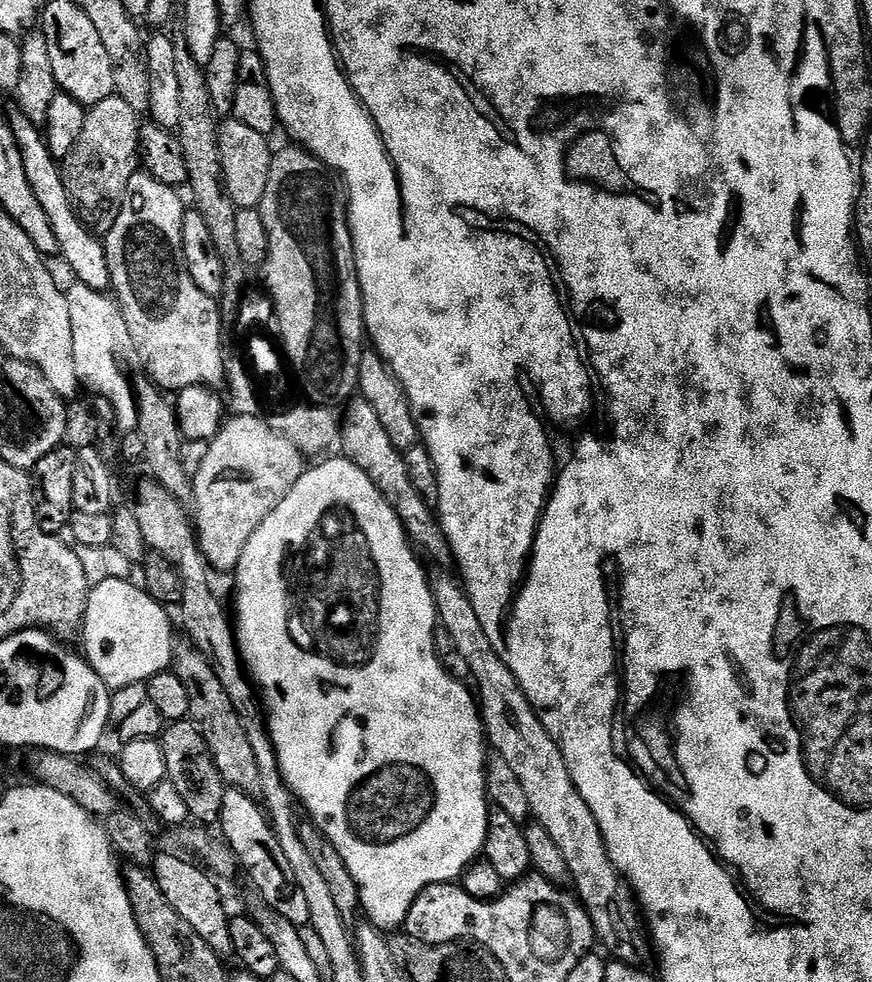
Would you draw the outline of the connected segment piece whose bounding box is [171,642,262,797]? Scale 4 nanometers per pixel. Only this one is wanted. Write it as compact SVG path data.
M191 642L183 643L175 645L171 671L182 678L182 683L186 686L190 698L189 717L200 728L204 744L225 785L242 790L248 796L259 797L262 790L261 775L238 710L234 708L234 703L226 694L207 658Z

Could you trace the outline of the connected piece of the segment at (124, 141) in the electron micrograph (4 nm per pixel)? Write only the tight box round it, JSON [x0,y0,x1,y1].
[60,94,141,237]

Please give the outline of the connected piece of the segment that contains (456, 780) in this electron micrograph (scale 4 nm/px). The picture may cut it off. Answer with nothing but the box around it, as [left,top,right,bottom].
[234,458,490,930]

